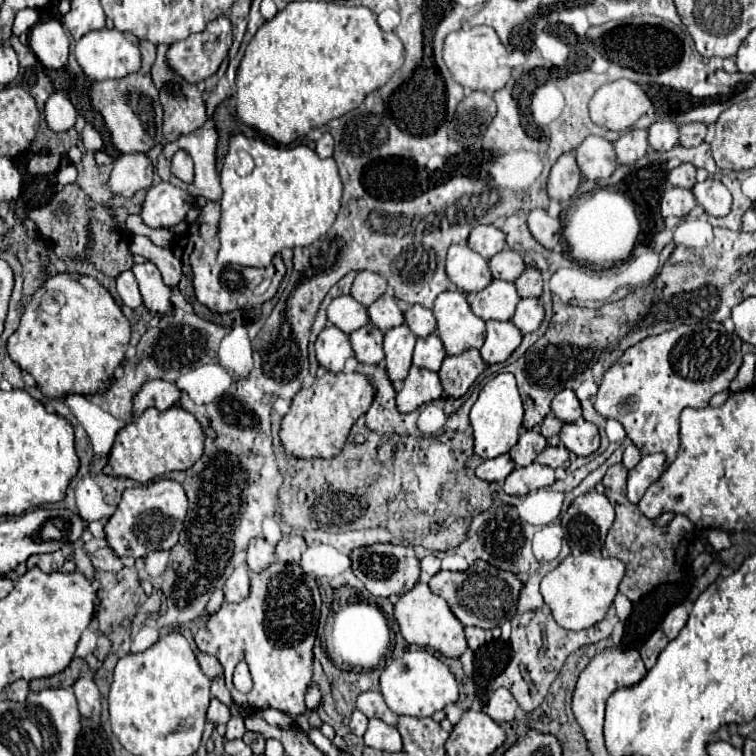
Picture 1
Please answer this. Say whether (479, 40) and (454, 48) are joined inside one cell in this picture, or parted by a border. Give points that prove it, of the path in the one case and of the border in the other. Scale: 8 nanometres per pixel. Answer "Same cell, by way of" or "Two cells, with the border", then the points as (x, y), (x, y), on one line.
Same cell, by way of (455, 47)

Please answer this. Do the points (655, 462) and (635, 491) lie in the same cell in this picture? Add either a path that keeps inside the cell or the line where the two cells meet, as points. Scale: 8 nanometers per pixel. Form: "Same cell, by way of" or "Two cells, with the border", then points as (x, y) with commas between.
Same cell, by way of (633, 489)

